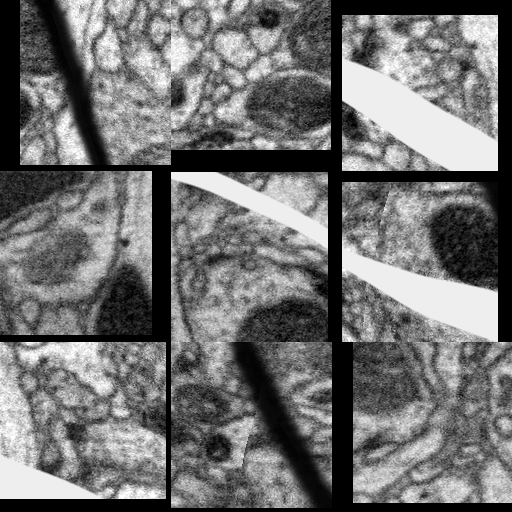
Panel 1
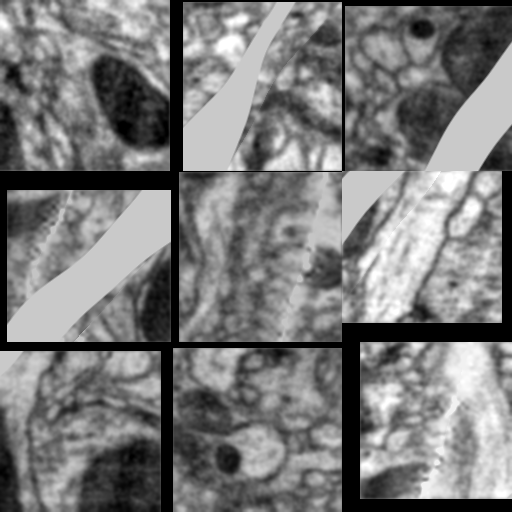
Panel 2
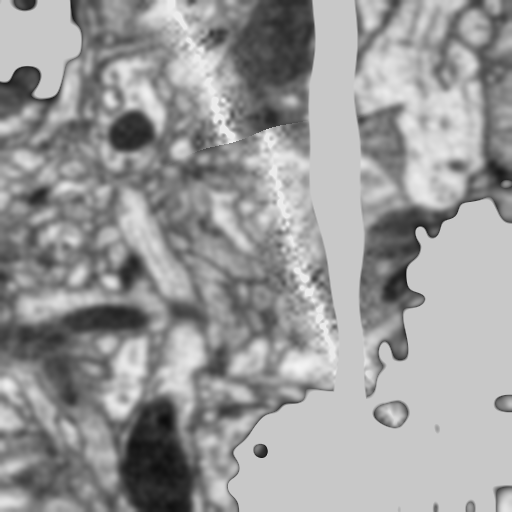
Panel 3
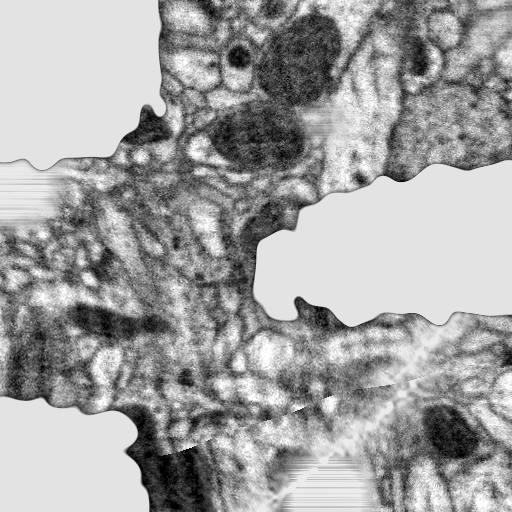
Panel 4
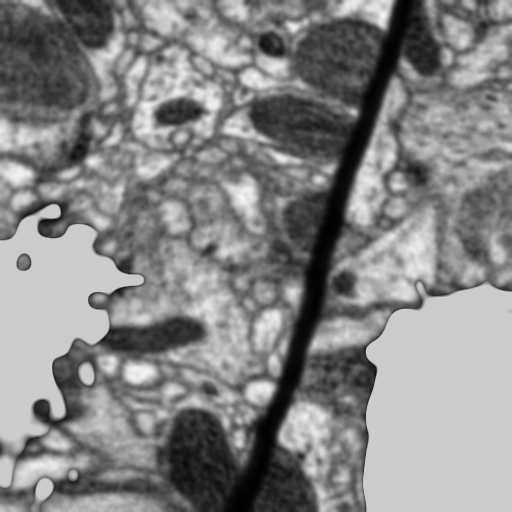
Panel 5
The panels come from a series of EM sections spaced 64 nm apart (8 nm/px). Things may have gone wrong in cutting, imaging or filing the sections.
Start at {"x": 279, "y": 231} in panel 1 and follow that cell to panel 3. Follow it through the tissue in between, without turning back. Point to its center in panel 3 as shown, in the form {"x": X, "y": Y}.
{"x": 302, "y": 367}

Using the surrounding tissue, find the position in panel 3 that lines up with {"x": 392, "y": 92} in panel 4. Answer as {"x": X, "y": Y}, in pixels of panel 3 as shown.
{"x": 430, "y": 87}

